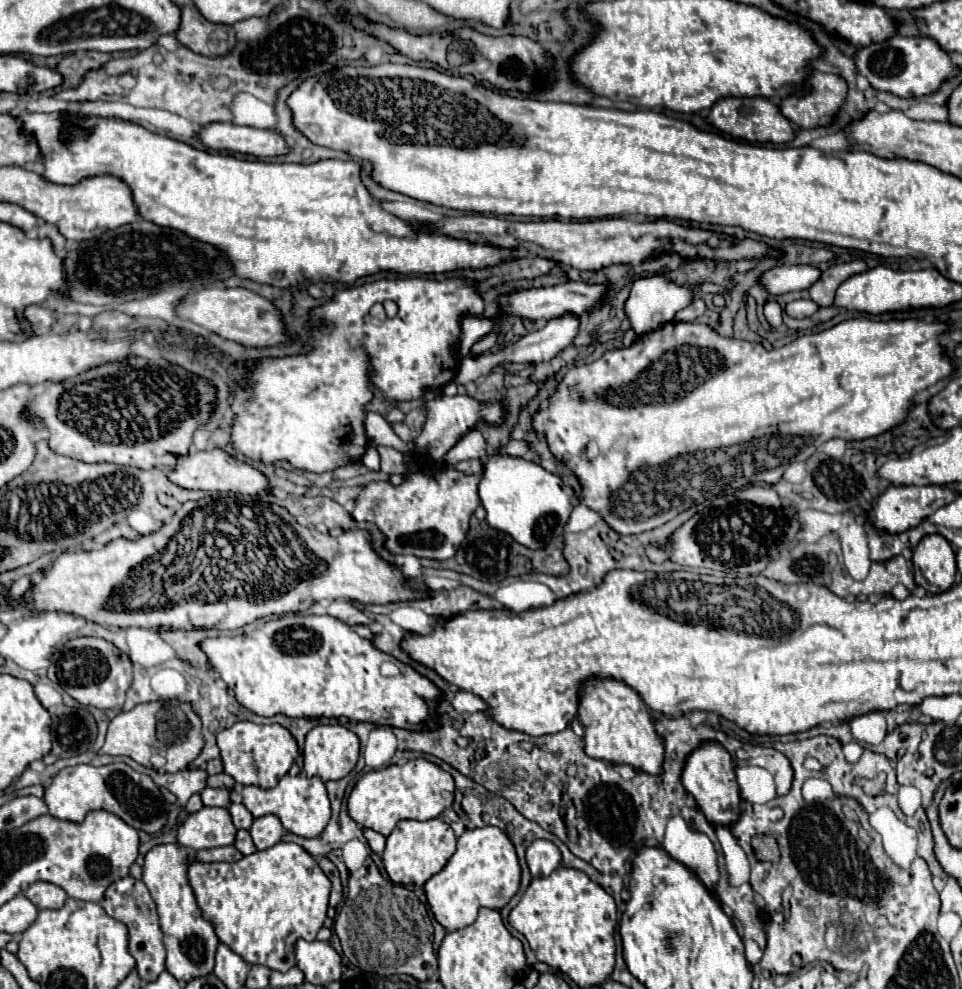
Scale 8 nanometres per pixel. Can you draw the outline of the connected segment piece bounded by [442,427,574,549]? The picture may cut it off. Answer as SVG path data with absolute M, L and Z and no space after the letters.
M472 427L444 457L448 467L467 459L482 459L484 475L480 481L480 501L486 509L486 521L492 529L508 533L516 543L540 549L554 537L562 537L562 527L572 511L574 493L562 483L560 477L548 473L540 465L506 455L488 455L486 442L478 427Z

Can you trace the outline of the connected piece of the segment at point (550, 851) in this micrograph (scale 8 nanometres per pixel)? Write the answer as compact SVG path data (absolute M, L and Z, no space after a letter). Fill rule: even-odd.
M540 839L526 849L526 863L532 877L546 877L560 867L560 851L552 841Z

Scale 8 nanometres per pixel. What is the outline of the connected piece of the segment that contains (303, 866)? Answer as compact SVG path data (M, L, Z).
M276 843L270 849L256 851L240 861L232 863L202 863L194 855L188 857L188 883L194 891L196 903L204 915L214 925L220 943L228 945L250 965L266 965L274 971L286 973L296 965L296 941L314 941L316 933L324 925L330 881L318 867L318 863L296 843Z

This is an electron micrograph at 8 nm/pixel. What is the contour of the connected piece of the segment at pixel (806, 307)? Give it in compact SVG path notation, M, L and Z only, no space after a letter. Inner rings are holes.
M798 299L798 301L790 301L786 305L786 313L790 317L796 317L796 319L802 319L802 317L810 317L812 313L818 311L818 305L810 299Z

